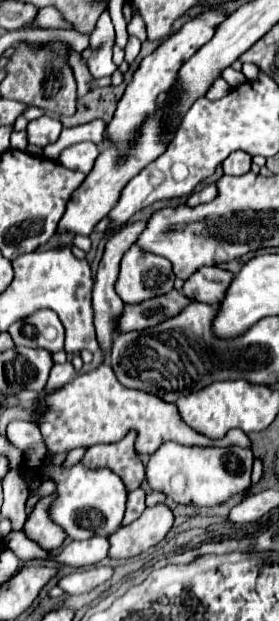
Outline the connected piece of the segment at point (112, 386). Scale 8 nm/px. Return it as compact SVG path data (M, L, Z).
M106 363L94 371L80 373L72 383L50 395L42 395L42 399L46 401L48 411L38 421L38 427L42 431L48 451L52 453L68 453L76 447L92 447L96 443L118 443L130 431L136 431L134 449L138 453L148 453L148 455L152 455L166 441L176 441L180 445L202 445L202 447L208 445L250 447L252 443L248 435L238 429L228 431L224 439L208 439L196 433L194 429L186 427L186 423L182 423L182 417L178 417L178 407L174 403L166 403L146 391L122 387L112 367Z

